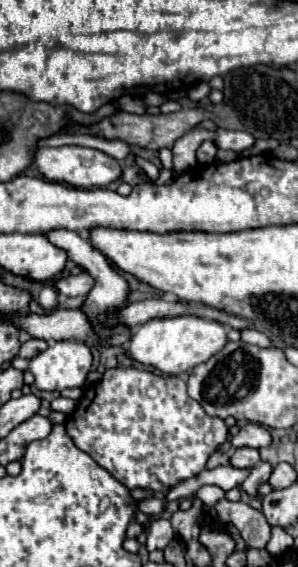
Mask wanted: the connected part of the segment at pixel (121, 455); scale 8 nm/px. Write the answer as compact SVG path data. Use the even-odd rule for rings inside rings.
M134 366L106 370L102 374L102 380L92 384L78 400L74 412L66 422L66 432L80 450L90 454L126 488L144 488L164 494L178 482L198 476L204 470L208 456L228 438L224 420L208 416L204 408L188 396L186 382L182 378L166 376L164 380L160 374ZM152 388L156 390L156 396L148 394L148 390Z

